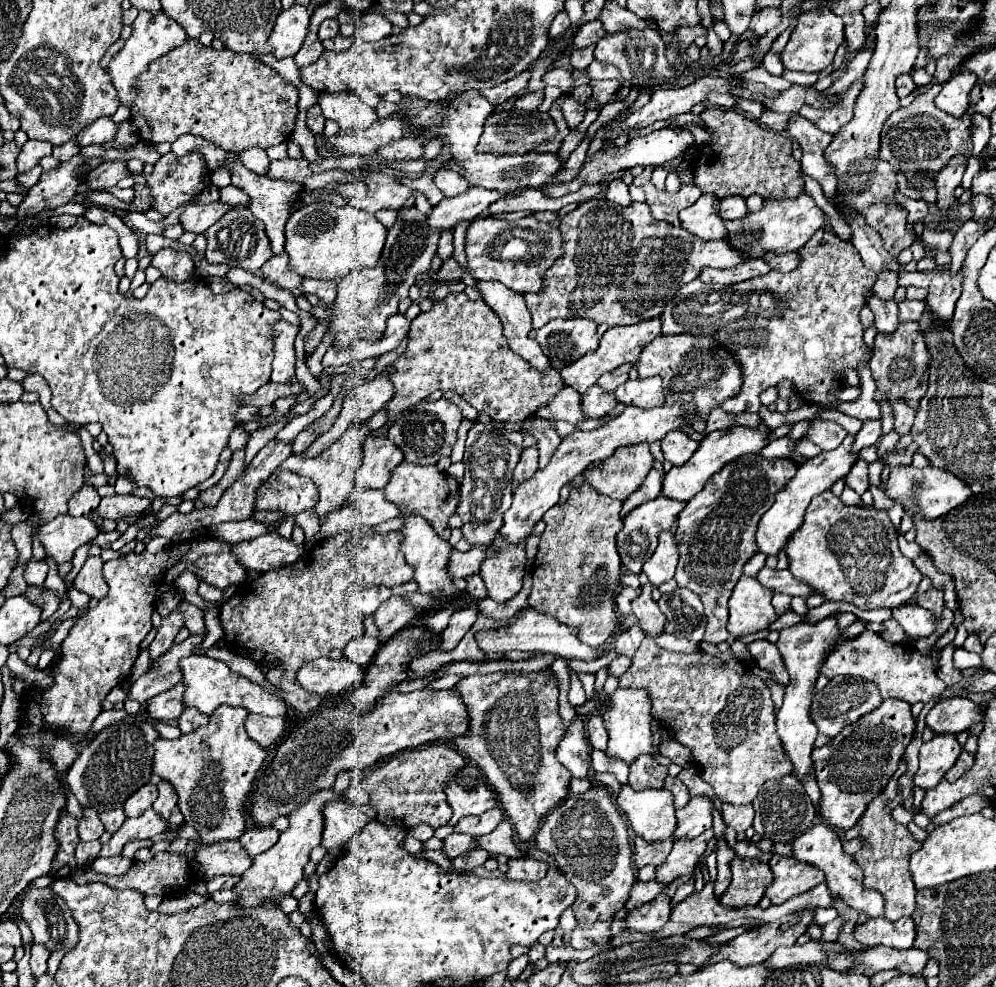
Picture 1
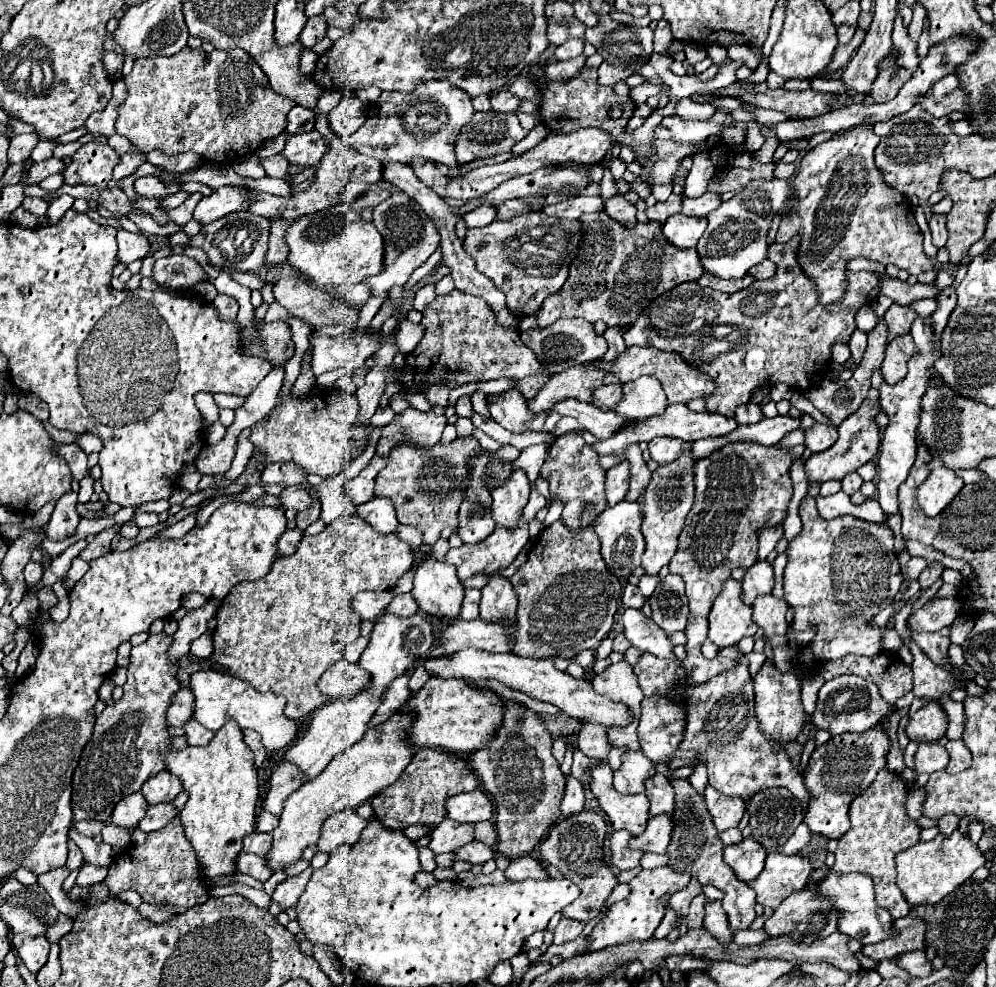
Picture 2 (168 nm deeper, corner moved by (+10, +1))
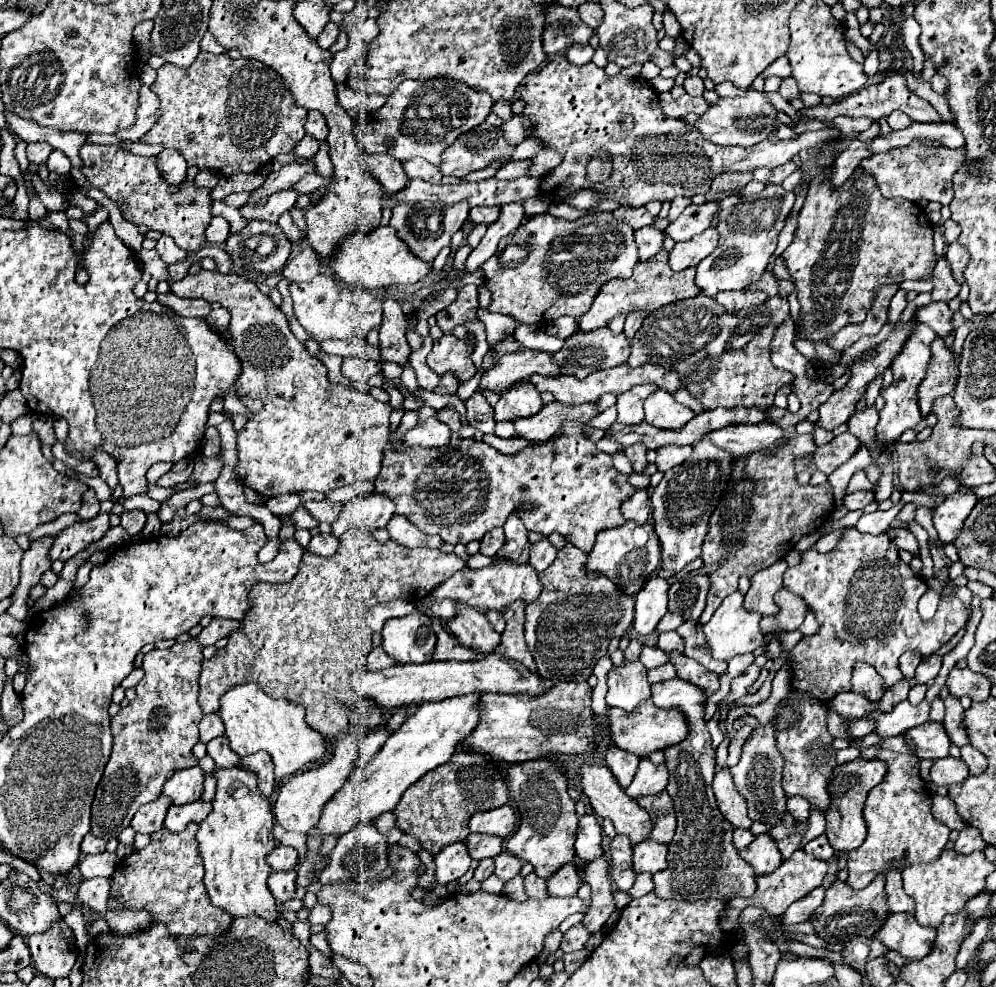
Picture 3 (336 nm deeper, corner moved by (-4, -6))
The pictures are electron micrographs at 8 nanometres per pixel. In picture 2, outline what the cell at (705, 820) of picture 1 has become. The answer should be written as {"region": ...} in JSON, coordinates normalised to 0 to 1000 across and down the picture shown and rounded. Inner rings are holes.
{"region":[[[672,826],[654,828],[650,834],[650,840],[632,852],[632,860],[646,862],[646,864],[668,864],[672,856],[672,844],[676,844],[676,834],[672,832]]]}

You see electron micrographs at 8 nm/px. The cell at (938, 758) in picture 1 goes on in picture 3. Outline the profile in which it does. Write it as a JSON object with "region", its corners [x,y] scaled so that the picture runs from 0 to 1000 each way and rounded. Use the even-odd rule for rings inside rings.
{"region":[[[957,766],[943,768],[935,776],[935,792],[939,796],[963,794],[971,786],[973,786],[973,780],[971,780],[971,776],[969,776],[969,772],[965,768],[957,768]]]}

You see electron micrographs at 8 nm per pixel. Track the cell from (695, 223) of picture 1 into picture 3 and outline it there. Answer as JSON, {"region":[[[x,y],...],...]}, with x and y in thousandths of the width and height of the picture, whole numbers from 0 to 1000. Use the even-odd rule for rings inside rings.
{"region":[[[710,231],[706,237],[696,239],[694,243],[680,245],[672,257],[672,267],[678,276],[688,274],[692,270],[700,270],[706,261],[710,261],[720,247],[720,231]]]}

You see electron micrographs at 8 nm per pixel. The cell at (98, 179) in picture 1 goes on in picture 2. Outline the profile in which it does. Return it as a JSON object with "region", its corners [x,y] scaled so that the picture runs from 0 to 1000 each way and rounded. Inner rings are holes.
{"region":[[[132,155],[123,157],[123,159],[121,159],[121,165],[119,165],[117,171],[115,171],[113,181],[119,183],[119,181],[123,181],[123,179],[134,177],[146,163],[148,163],[148,159],[144,159],[144,157],[132,157]]]}

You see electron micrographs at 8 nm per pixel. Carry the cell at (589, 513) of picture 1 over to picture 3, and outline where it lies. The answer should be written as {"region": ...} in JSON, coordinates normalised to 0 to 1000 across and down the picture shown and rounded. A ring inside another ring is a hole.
{"region":[[[567,547],[567,553],[561,557],[557,569],[541,580],[541,588],[545,592],[543,604],[529,612],[527,616],[527,648],[533,657],[533,663],[539,671],[539,681],[553,689],[553,691],[567,691],[567,689],[589,689],[595,675],[603,665],[607,665],[609,655],[615,646],[623,646],[628,638],[636,632],[636,620],[638,620],[638,608],[636,604],[630,604],[628,600],[621,600],[609,584],[589,584],[585,580],[585,571],[589,569],[589,561],[581,555],[575,555],[571,547]]]}

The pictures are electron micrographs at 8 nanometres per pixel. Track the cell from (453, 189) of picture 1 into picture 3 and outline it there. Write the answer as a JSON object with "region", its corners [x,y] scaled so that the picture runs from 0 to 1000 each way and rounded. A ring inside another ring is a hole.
{"region":[[[415,160],[415,162],[411,162],[409,166],[405,166],[405,172],[407,172],[413,180],[423,180],[423,182],[433,184],[433,186],[441,186],[443,180],[445,180],[445,176],[441,174],[441,170],[435,168],[435,166],[431,166],[431,164],[425,162],[425,160]]]}

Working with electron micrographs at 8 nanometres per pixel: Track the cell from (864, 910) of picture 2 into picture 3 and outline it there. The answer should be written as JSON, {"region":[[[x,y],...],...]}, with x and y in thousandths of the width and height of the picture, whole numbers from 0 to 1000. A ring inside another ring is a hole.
{"region":[[[893,926],[879,950],[909,971],[927,971],[935,963],[939,940],[923,938],[913,926]]]}

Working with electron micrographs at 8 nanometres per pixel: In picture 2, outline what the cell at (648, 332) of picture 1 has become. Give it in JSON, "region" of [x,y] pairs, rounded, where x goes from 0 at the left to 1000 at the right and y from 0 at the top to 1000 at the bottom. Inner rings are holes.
{"region":[[[579,370],[567,378],[553,380],[553,384],[539,396],[539,400],[529,406],[531,416],[549,418],[557,408],[565,404],[579,404],[593,408],[595,394],[605,390],[605,378],[593,370]]]}

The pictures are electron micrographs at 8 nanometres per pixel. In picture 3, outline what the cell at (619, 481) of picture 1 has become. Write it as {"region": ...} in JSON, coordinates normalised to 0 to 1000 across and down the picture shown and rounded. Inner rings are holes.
{"region":[[[640,494],[626,511],[623,511],[623,519],[628,523],[628,527],[638,527],[642,531],[648,531],[652,525],[652,503],[650,496]]]}

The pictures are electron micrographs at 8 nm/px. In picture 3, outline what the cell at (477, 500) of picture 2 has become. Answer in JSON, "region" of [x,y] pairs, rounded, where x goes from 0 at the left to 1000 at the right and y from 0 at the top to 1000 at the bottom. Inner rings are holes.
{"region":[[[495,535],[493,539],[489,539],[483,547],[483,561],[495,565],[499,561],[499,557],[505,553],[507,549],[507,541],[505,541],[505,535]]]}

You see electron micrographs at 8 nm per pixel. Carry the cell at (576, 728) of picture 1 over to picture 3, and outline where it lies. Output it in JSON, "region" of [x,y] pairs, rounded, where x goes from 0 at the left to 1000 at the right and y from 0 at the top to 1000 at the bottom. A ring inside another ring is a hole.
{"region":[[[585,825],[581,829],[581,841],[579,841],[579,853],[577,853],[577,865],[579,873],[591,873],[599,869],[603,861],[603,837],[597,825]]]}

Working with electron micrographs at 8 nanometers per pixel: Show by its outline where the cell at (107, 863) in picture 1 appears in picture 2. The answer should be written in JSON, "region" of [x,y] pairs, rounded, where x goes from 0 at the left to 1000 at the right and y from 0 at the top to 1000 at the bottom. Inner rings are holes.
{"region":[[[85,876],[85,880],[79,882],[77,887],[77,897],[79,899],[89,899],[93,895],[99,895],[107,889],[107,878],[97,878],[97,876]]]}

